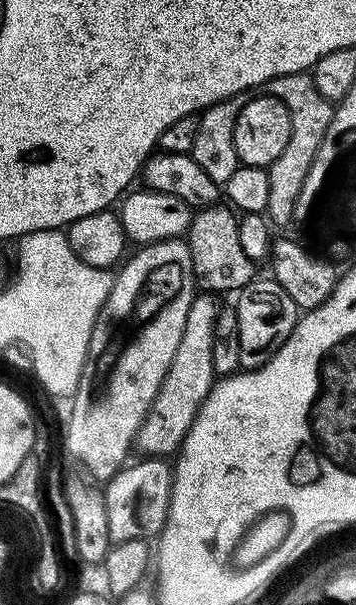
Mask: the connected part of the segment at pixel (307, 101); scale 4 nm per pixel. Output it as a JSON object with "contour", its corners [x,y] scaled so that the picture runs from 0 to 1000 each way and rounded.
{"contour":[[[868,121],[772,127],[750,140],[750,150],[784,167],[795,167],[795,174],[806,174],[823,195],[817,233],[806,246],[795,246],[787,260],[767,268],[767,274],[753,278],[761,293],[761,332],[750,355],[770,370],[778,367],[784,374],[801,375],[826,367],[823,354],[840,332],[840,312],[851,312],[851,299],[862,299],[862,279],[874,279],[874,266],[890,258],[907,226],[930,207],[938,172],[910,164],[896,147],[885,147],[885,134]]]}

